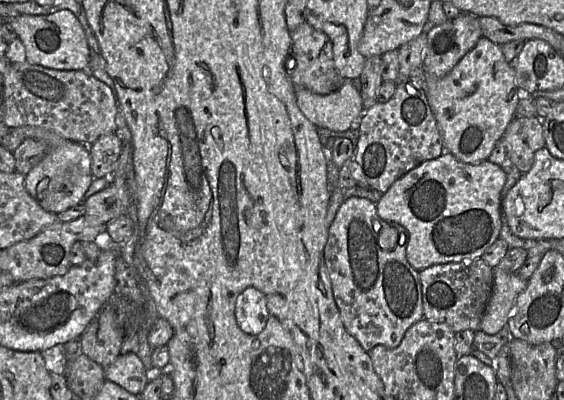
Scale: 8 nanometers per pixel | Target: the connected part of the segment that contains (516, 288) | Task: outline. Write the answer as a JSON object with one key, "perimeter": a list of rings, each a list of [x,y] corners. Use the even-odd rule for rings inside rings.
{"perimeter":[[[494,269],[492,293],[480,323],[480,331],[494,335],[504,326],[508,326],[516,299],[527,285],[528,281],[523,280],[517,273]]]}

